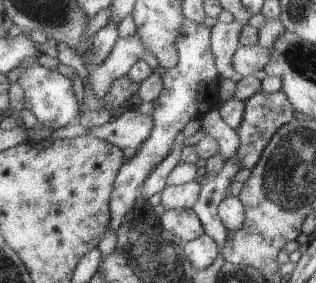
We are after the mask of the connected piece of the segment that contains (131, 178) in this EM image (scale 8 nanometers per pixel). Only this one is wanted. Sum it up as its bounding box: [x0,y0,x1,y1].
[109,17,221,234]

